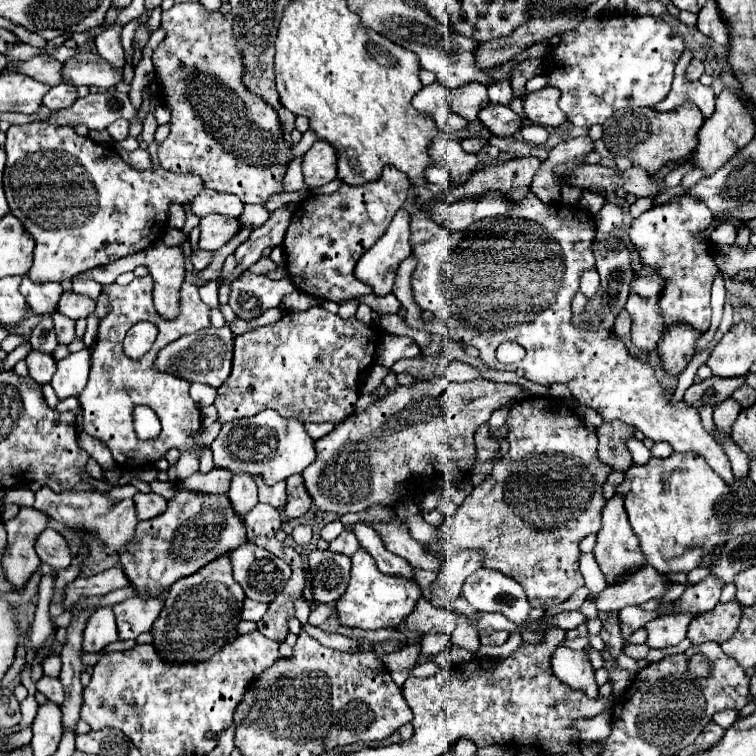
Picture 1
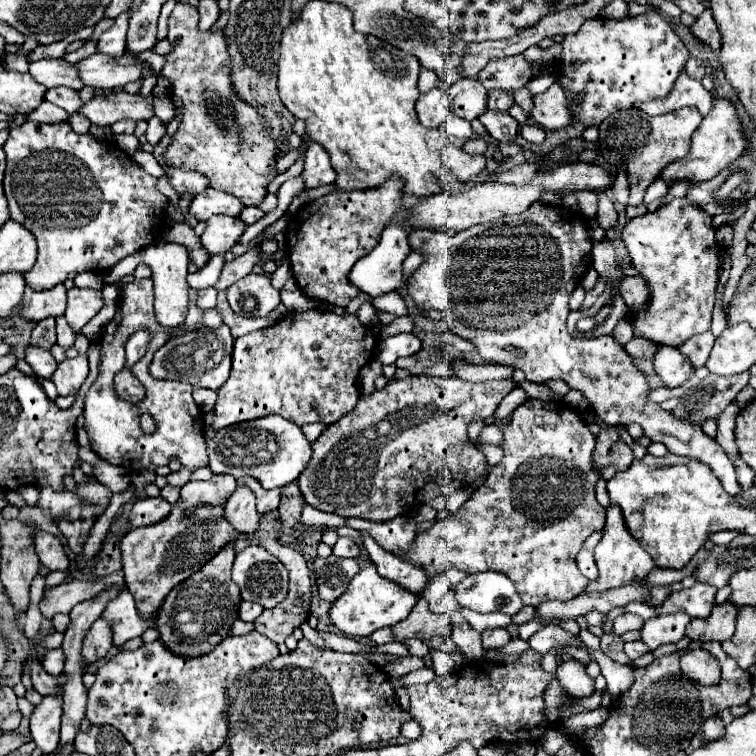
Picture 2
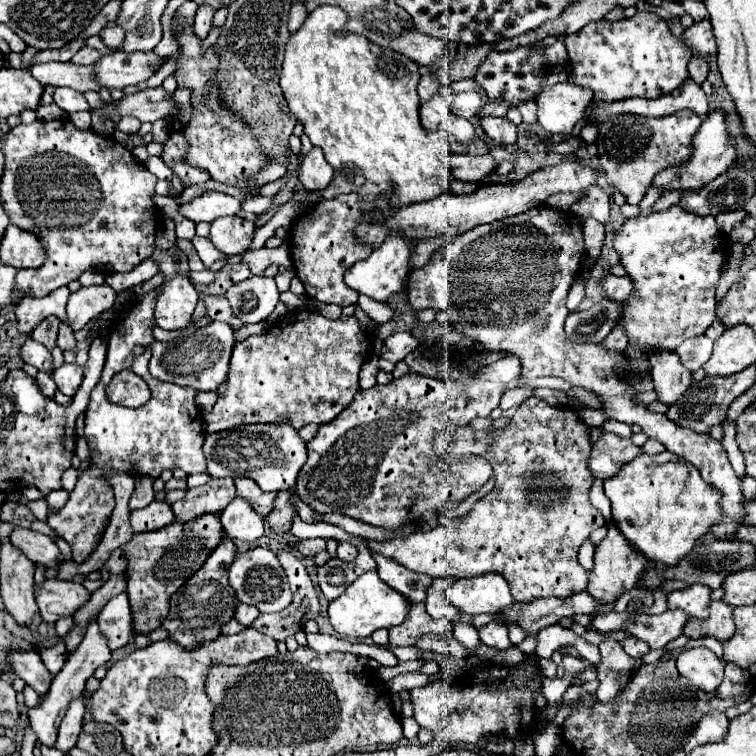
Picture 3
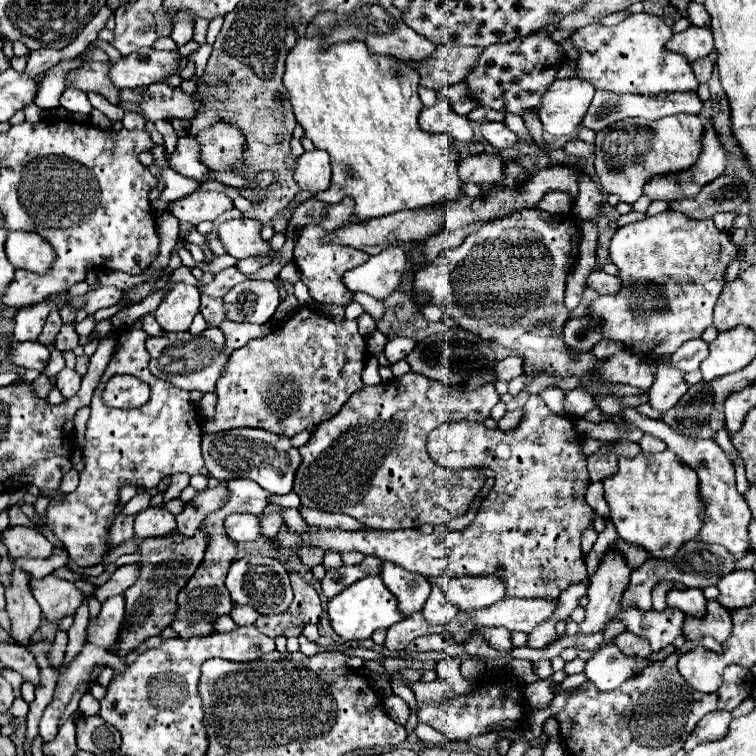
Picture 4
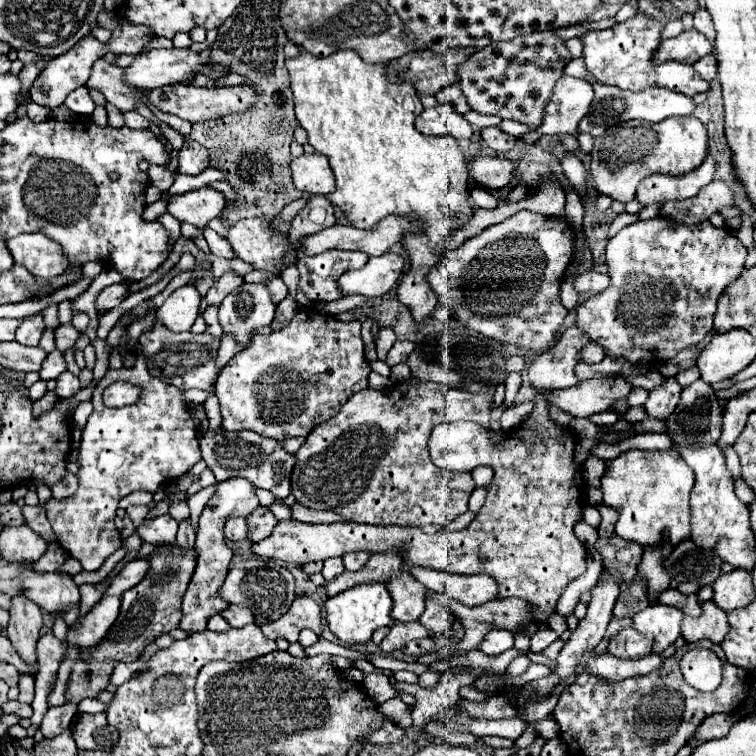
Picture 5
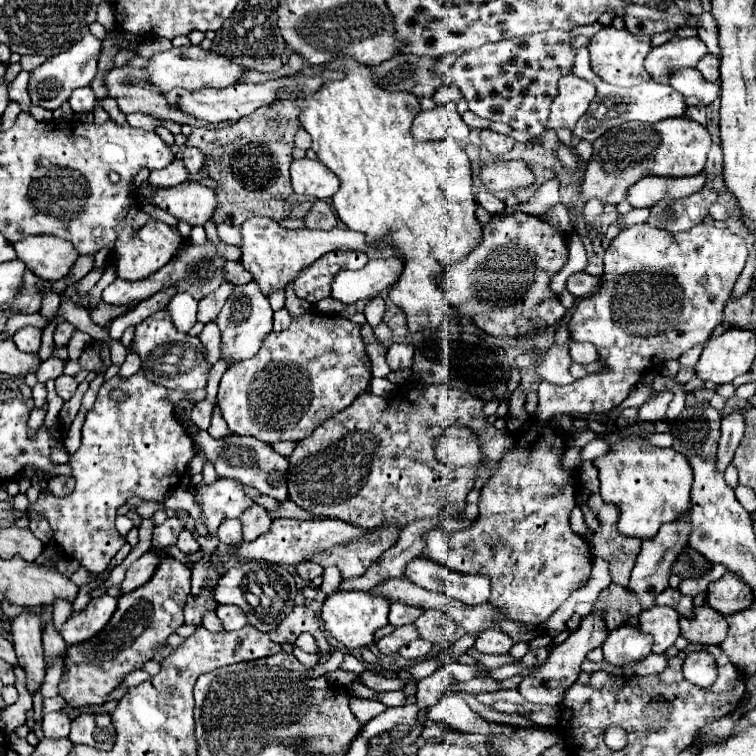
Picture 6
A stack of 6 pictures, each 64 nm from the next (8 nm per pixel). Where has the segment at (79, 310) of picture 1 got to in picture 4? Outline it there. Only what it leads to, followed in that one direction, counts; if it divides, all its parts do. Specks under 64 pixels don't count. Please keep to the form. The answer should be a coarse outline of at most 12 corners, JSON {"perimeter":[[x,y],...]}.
{"perimeter":[[102,286],[86,294],[82,314],[116,306],[124,292],[114,286]]}

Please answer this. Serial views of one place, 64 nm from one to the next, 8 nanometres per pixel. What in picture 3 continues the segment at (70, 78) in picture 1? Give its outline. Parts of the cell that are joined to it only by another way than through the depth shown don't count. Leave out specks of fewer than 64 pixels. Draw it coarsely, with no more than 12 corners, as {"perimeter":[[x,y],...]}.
{"perimeter":[[114,52],[96,64],[106,88],[146,82],[164,58],[154,52]]}

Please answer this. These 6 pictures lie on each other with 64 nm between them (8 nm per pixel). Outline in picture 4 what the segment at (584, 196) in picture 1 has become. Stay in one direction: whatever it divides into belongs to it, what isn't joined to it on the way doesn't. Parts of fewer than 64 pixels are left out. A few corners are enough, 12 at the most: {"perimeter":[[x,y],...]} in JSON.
{"perimeter":[[560,190],[542,196],[536,208],[544,212],[568,214],[570,196]]}

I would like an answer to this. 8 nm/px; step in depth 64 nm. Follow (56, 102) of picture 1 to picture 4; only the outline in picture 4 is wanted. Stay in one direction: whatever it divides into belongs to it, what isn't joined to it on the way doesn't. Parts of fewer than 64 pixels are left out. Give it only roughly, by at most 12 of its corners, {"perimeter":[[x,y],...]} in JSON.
{"perimeter":[[68,88],[60,106],[78,114],[92,112],[86,92]]}

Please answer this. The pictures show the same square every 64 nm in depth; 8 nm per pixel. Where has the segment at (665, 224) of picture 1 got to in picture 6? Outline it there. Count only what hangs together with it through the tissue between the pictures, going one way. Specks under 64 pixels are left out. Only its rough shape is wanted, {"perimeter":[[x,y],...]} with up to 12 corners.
{"perimeter":[[636,224],[568,326],[600,374],[538,386],[538,422],[622,404],[706,344],[746,238]]}

